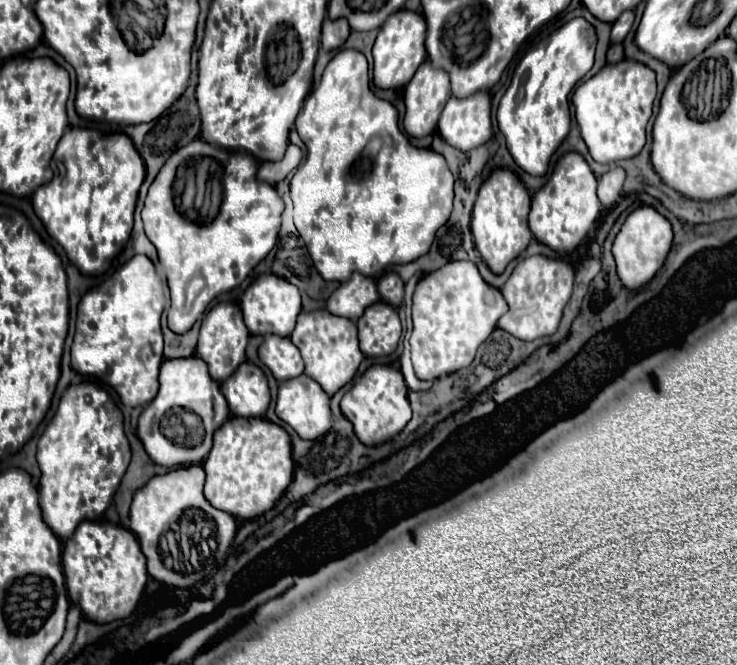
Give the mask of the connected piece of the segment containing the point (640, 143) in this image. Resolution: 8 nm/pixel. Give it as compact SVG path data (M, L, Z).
M623 60L619 64L603 66L593 78L577 86L573 92L575 118L589 154L599 164L633 158L645 146L647 122L653 114L653 100L657 94L655 72L641 62Z

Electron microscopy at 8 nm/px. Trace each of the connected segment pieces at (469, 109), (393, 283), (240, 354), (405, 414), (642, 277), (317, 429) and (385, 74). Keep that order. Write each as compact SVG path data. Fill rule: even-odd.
M475 92L467 98L451 96L439 118L439 134L449 146L461 152L485 144L493 136L489 94Z
M389 272L377 282L377 286L381 300L393 308L399 308L399 304L403 302L403 280L395 272Z
M217 304L203 320L201 332L199 332L199 344L197 344L197 356L203 358L209 366L209 374L217 382L225 382L239 364L245 362L245 348L249 342L249 330L243 324L243 314L233 304Z
M371 366L341 400L345 418L353 424L353 430L361 444L377 446L399 434L411 420L411 406L407 400L407 384L403 374L391 366Z
M641 206L635 212L631 212L621 226L621 232L617 234L613 242L613 256L617 262L617 276L623 282L625 288L635 290L645 286L657 270L663 266L669 250L673 244L673 230L667 218L663 218L655 208Z
M301 374L295 380L285 380L279 384L279 396L277 396L277 416L289 424L303 440L315 440L323 436L331 428L331 408L329 408L329 396L323 392L323 388L311 380L309 376Z
M399 10L387 18L387 22L381 26L379 36L373 46L373 58L375 58L375 68L373 68L373 82L375 86L387 90L387 88L405 88L411 80L411 76L417 72L419 64L425 62L427 52L425 52L425 18L419 12L411 10Z

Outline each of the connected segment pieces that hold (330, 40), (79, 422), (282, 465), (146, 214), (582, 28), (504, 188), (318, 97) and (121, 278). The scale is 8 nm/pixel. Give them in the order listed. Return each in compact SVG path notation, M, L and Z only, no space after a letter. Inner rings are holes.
M325 20L323 22L323 36L321 36L321 46L325 50L335 50L339 48L347 38L349 38L349 24L347 20Z
M91 382L69 386L59 402L59 408L51 424L45 428L37 444L37 462L41 468L39 506L43 512L45 524L53 530L55 536L69 538L71 532L75 532L79 522L97 520L103 516L129 466L129 458L131 458L131 448L123 432L123 414L115 406L111 396L103 388Z
M229 418L223 428L219 428L213 436L213 450L203 462L203 470L207 474L205 482L205 498L211 506L217 510L223 510L235 518L255 518L265 514L275 506L275 502L281 498L285 488L289 486L293 478L293 458L291 458L291 440L287 432L263 418Z
M193 140L167 160L167 164L161 168L159 176L149 188L141 216L145 224L145 234L155 244L159 260L167 274L171 290L171 308L167 314L167 322L175 334L185 334L187 330L191 330L191 326L199 320L209 302L219 294L239 286L277 244L285 204L271 184L263 184L255 178L255 172L257 160L253 156L247 156L247 152L227 152L203 140ZM187 156L221 158L221 164L225 168L222 204L219 206L219 216L215 216L211 224L193 224L175 210L172 192L175 172ZM195 276L203 278L205 286L191 304L191 308L187 308L187 286Z
M573 18L554 31L553 38L545 46L529 50L515 68L513 82L499 104L497 122L513 160L527 174L543 176L549 168L553 152L569 134L569 94L575 84L593 68L595 44L597 36L593 26L585 18Z
M499 168L483 182L471 216L471 232L483 262L489 266L493 274L503 274L507 264L529 246L531 242L531 230L527 226L529 206L531 194L513 172Z
M341 50L327 64L321 84L309 94L295 120L295 130L307 146L307 158L291 180L295 226L317 272L325 280L345 282L355 270L363 276L379 278L387 266L417 260L429 252L437 230L447 224L453 212L453 174L445 158L433 150L411 146L399 130L397 118L395 106L371 92L367 58L357 50ZM373 136L383 138L383 148L377 156L365 152Z
M133 256L121 270L113 274L113 280L105 282L97 292L89 292L77 312L77 330L71 346L71 366L79 374L97 376L117 390L123 406L135 408L149 404L159 392L159 366L163 362L163 334L159 318L165 306L165 294L161 278L155 272L153 262L147 256Z

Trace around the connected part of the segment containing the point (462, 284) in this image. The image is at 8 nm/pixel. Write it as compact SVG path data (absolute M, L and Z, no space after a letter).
M451 262L425 276L413 294L413 334L411 334L411 362L419 380L437 380L469 366L477 348L495 330L497 320L507 312L507 302L497 288L491 288L475 268L473 262Z

